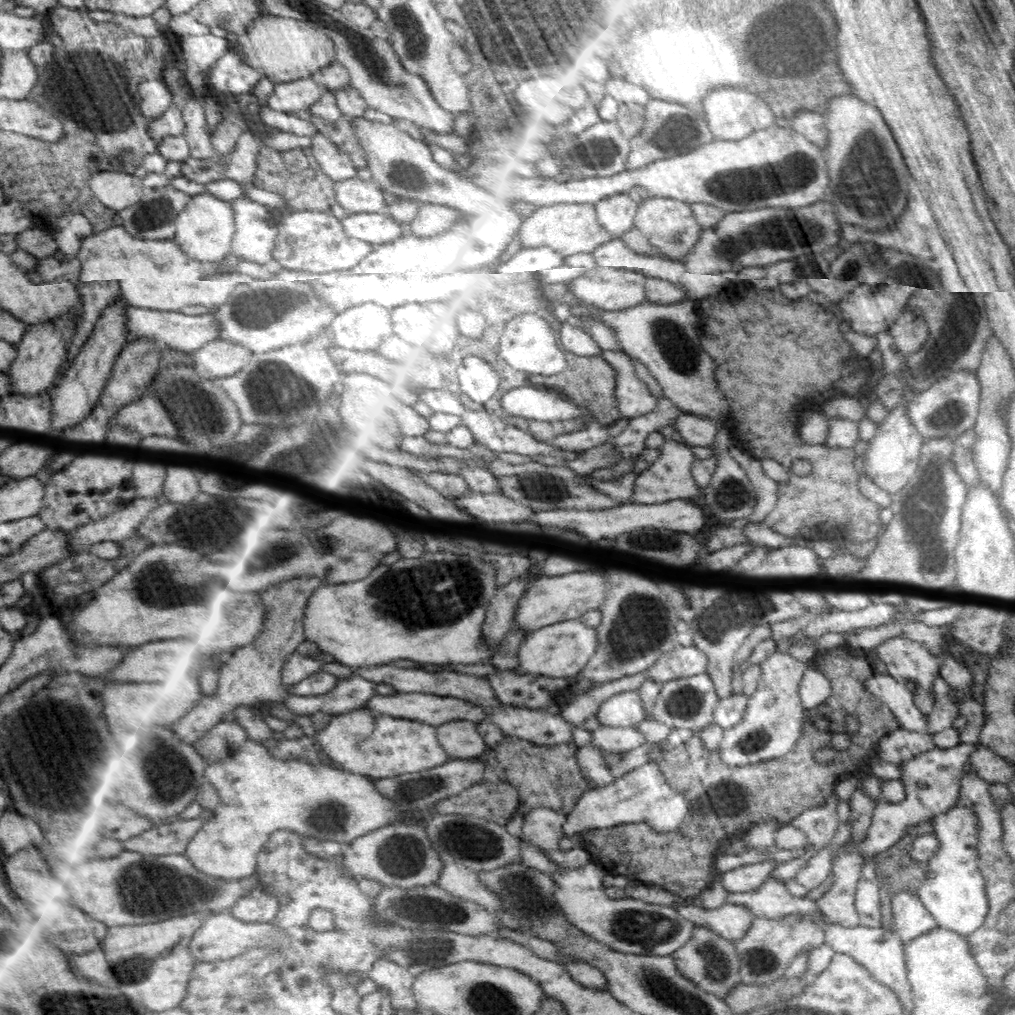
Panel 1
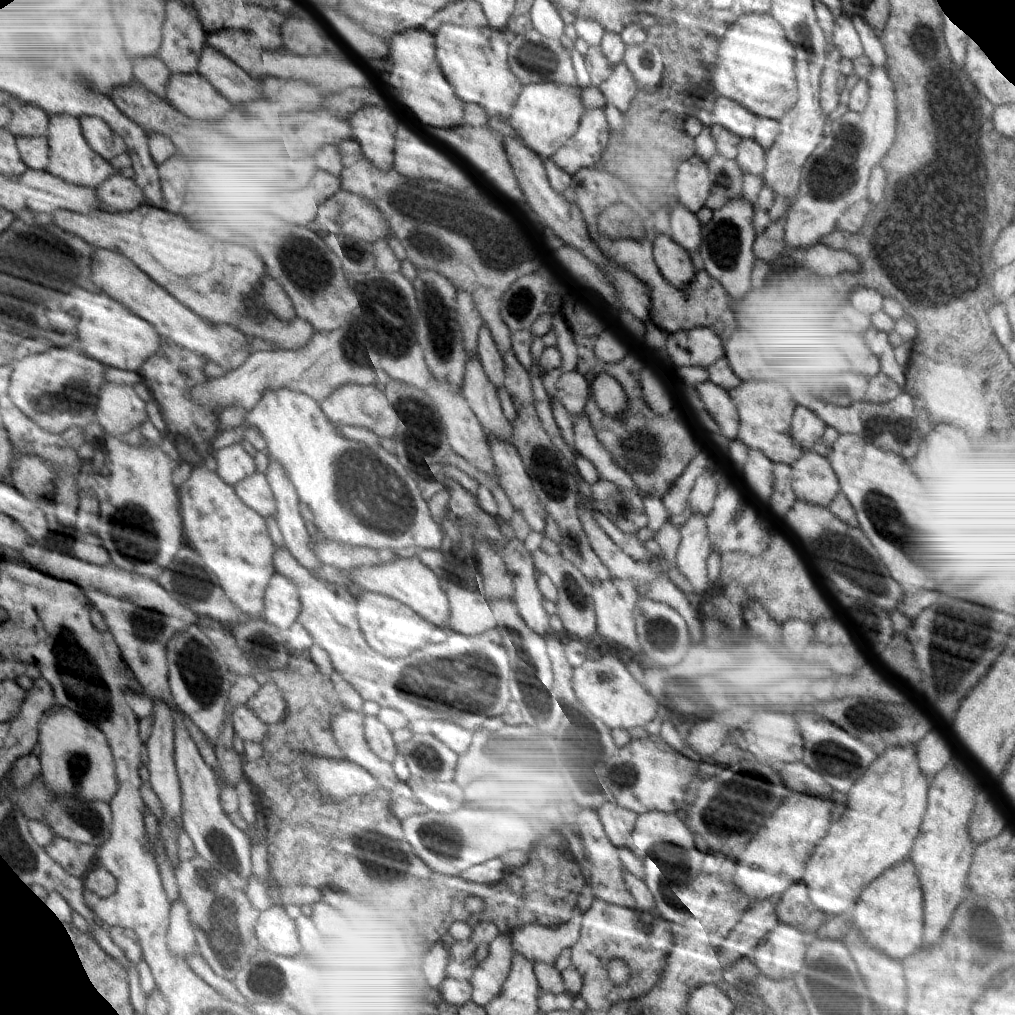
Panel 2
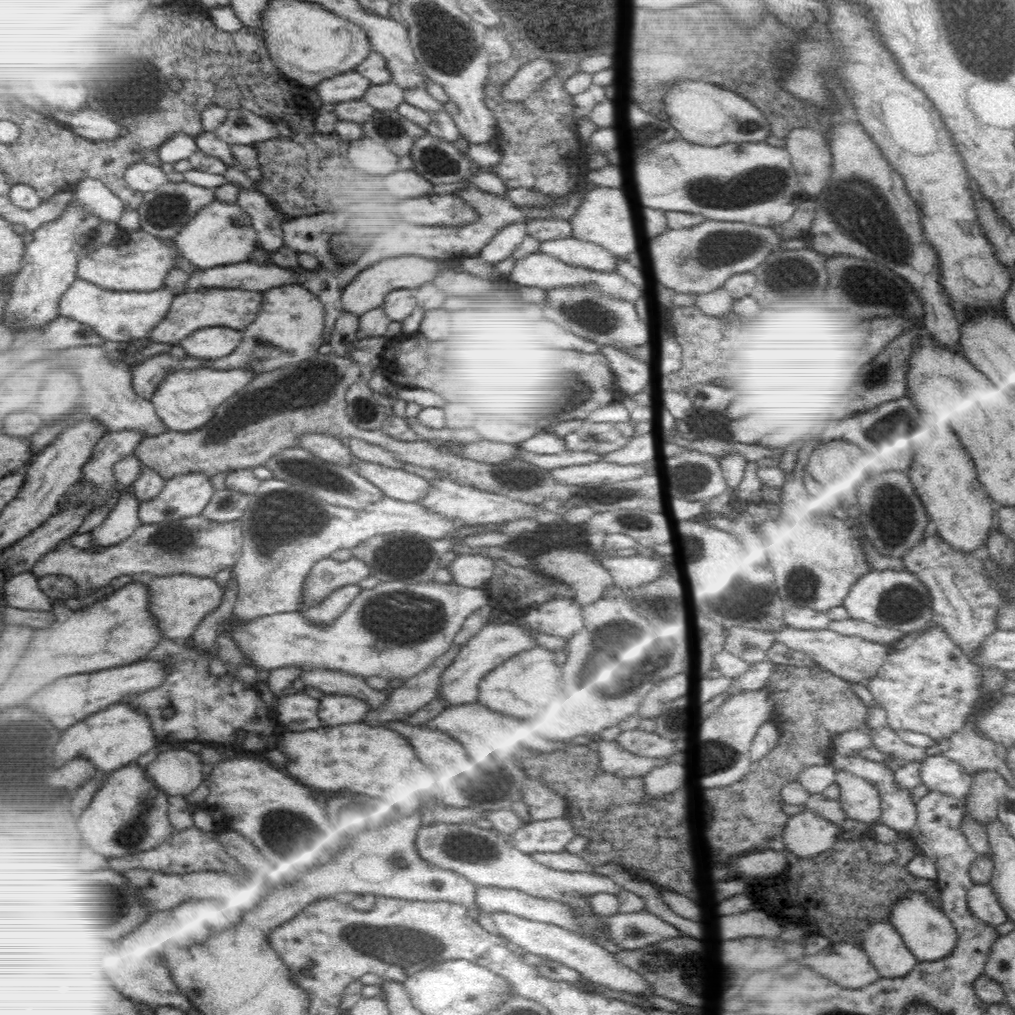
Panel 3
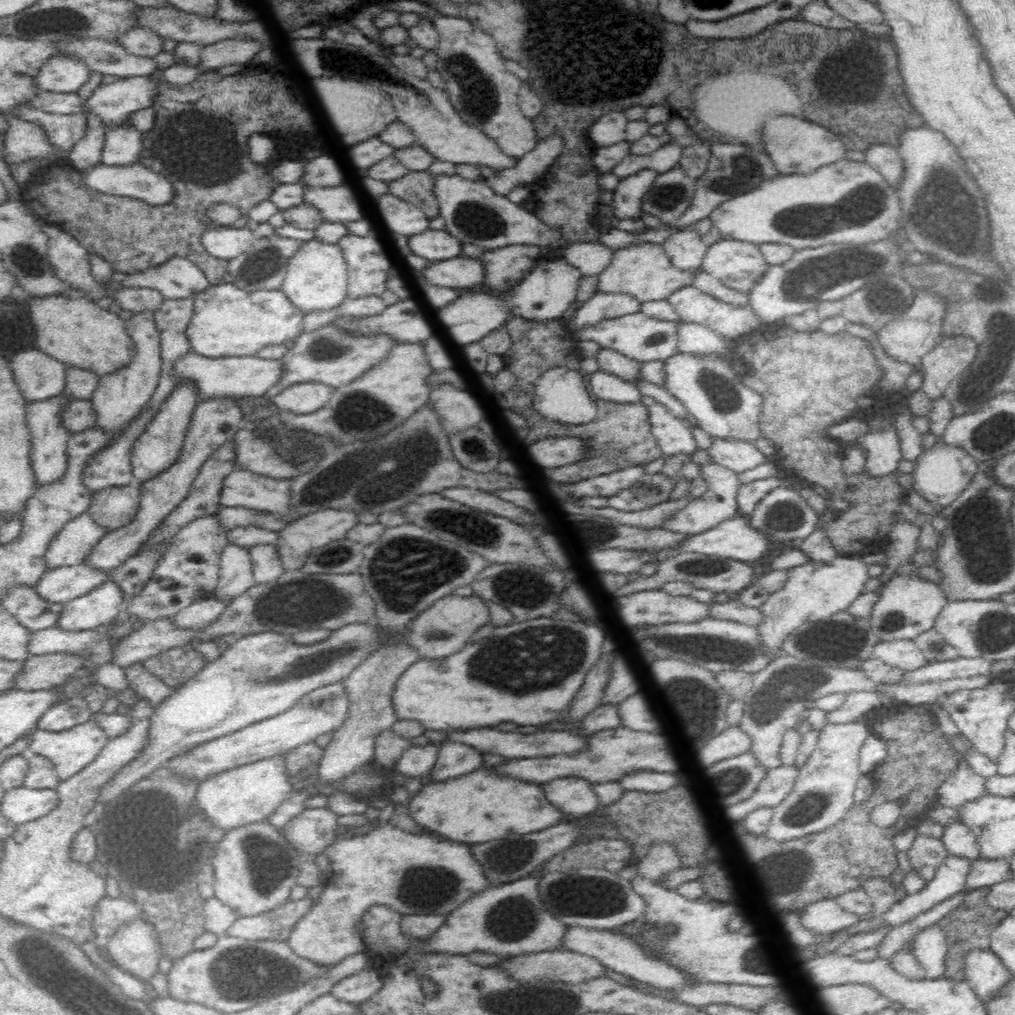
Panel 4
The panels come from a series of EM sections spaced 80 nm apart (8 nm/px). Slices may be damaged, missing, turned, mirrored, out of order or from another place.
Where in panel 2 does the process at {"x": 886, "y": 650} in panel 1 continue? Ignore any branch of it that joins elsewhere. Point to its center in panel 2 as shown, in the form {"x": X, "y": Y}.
{"x": 607, "y": 931}

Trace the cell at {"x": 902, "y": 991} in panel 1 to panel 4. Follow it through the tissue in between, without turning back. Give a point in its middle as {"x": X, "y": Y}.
{"x": 950, "y": 1003}

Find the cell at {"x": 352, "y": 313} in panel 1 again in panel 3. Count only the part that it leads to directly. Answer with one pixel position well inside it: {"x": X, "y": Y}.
{"x": 365, "y": 293}

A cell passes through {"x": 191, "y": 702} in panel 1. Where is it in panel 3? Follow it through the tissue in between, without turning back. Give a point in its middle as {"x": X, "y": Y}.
{"x": 116, "y": 738}

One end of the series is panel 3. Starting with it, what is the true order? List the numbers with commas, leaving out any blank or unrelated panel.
3, 2, 4, 1

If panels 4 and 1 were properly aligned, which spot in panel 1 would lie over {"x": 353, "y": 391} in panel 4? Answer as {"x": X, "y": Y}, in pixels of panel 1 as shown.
{"x": 269, "y": 358}

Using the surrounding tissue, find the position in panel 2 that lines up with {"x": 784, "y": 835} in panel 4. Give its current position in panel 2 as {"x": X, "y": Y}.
{"x": 412, "y": 838}

